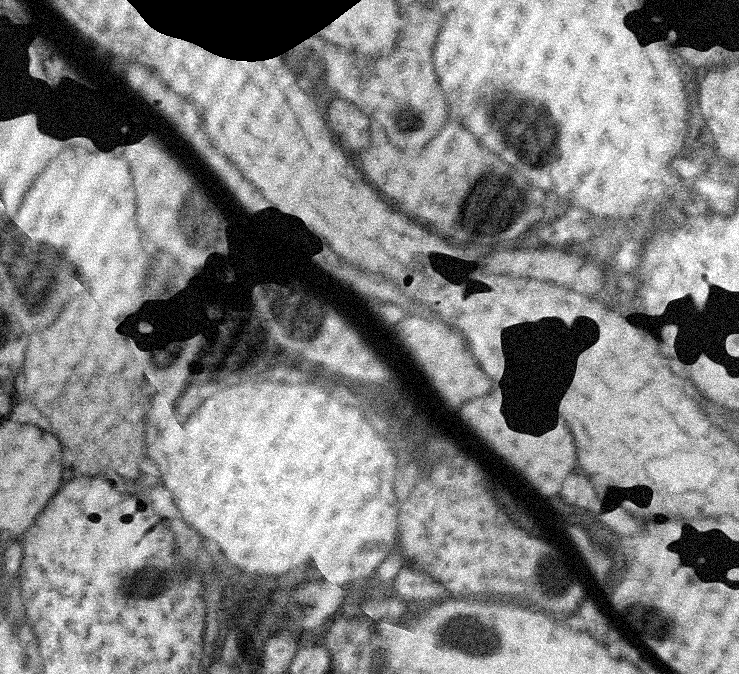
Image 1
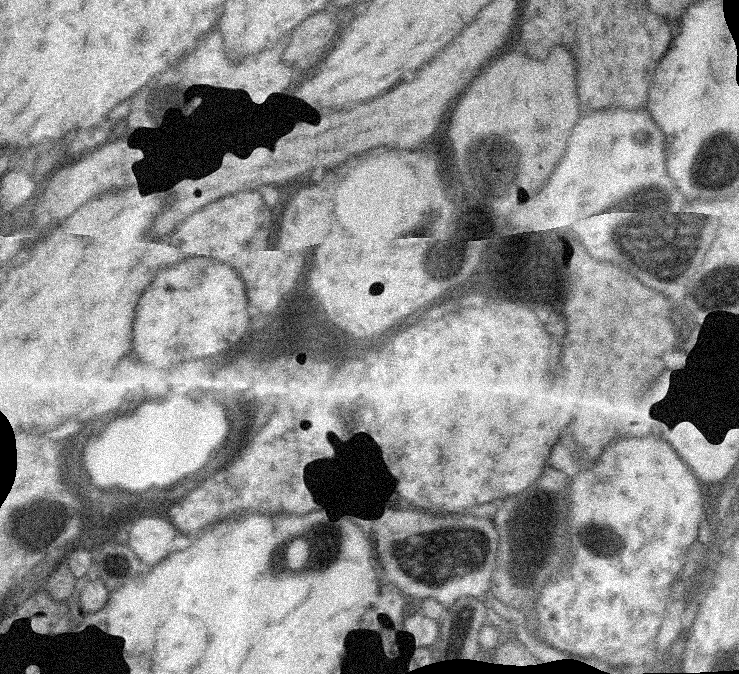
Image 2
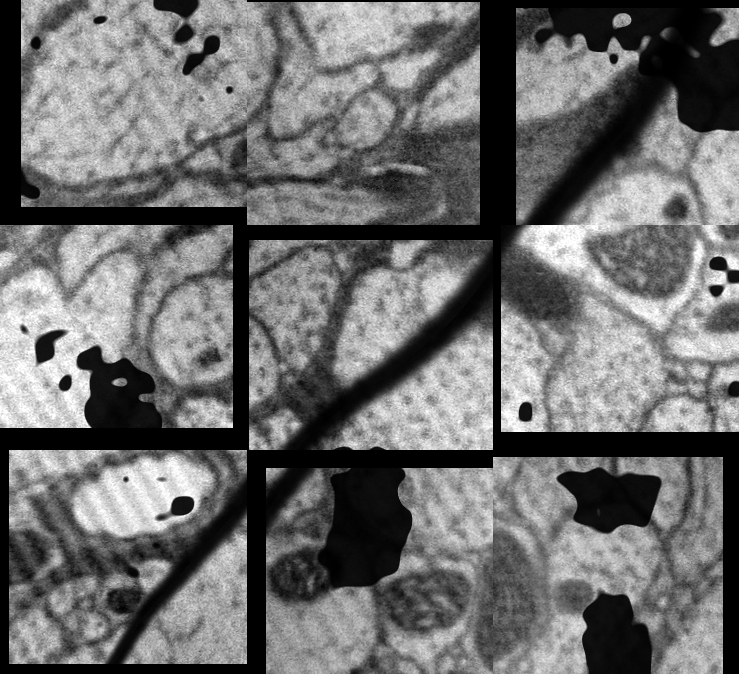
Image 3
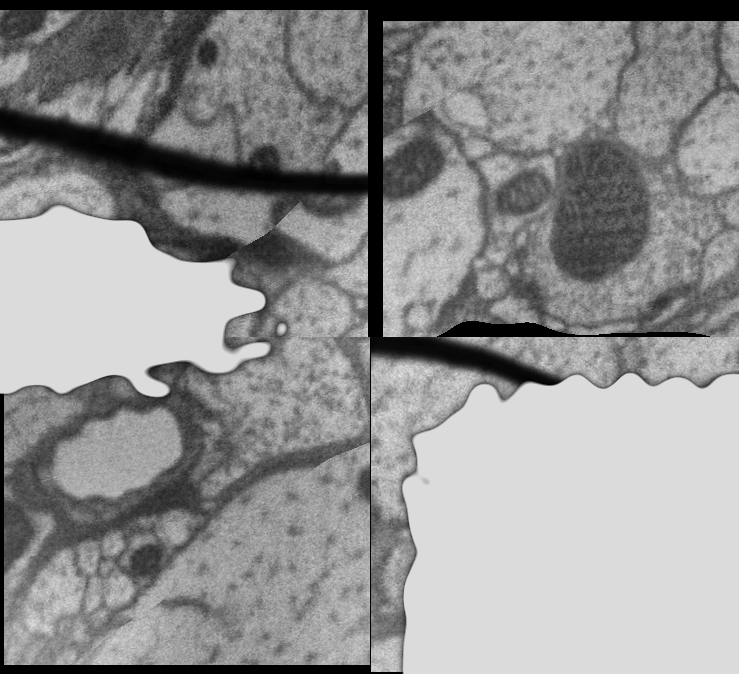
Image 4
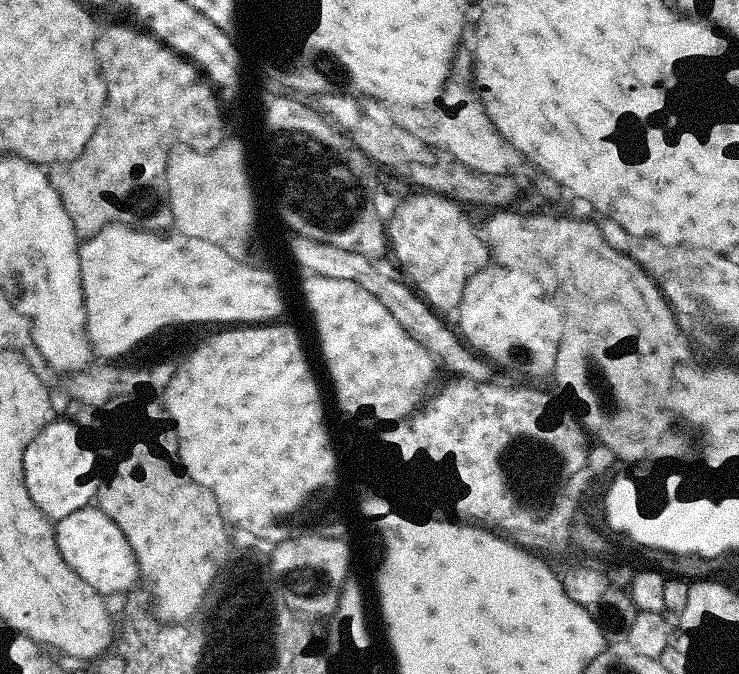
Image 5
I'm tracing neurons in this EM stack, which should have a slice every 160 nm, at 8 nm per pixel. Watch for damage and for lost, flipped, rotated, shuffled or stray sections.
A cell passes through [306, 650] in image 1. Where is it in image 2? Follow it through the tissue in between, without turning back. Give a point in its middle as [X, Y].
[421, 631]

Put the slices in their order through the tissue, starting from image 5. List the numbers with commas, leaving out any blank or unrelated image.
5, 4, 3, 2, 1

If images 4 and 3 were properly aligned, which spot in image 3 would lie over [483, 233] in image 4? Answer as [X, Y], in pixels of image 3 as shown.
[403, 631]

